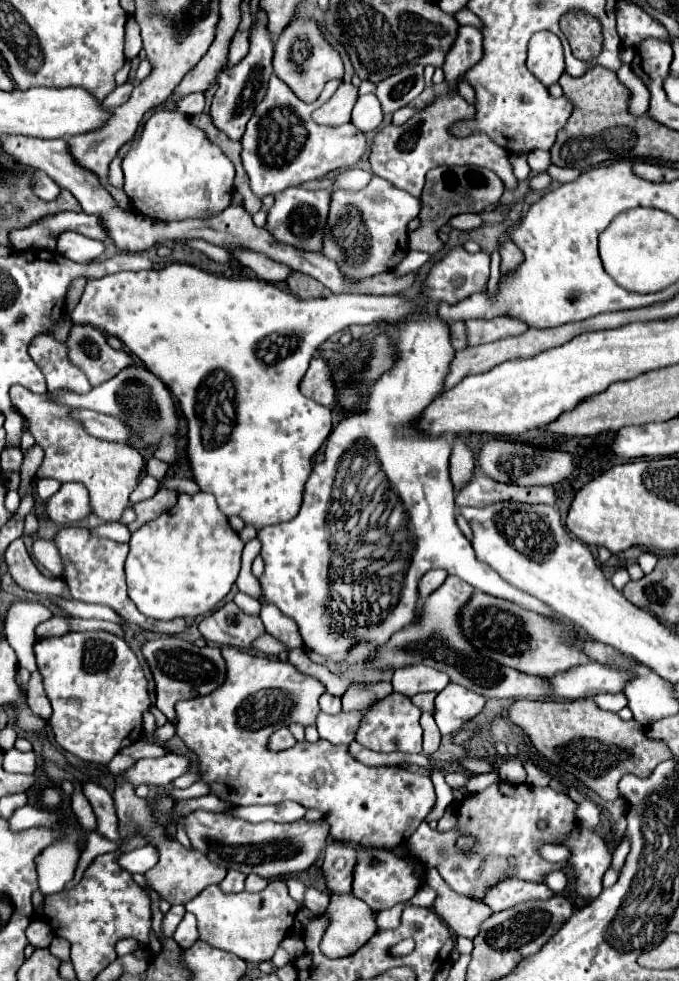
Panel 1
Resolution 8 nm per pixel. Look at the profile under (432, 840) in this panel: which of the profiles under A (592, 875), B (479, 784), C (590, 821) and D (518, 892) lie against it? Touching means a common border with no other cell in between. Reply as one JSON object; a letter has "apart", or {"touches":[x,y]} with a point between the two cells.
{"A":{"touches":[570,833]},"B":{"touches":[485,788]},"C":{"touches":[575,813]},"D":{"touches":[509,878]}}

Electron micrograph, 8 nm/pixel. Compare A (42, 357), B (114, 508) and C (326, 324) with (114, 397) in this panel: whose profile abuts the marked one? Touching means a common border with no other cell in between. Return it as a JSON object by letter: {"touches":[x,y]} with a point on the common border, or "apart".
{"A":{"touches":[71,391]},"B":{"touches":[59,402]},"C":{"touches":[164,384]}}

